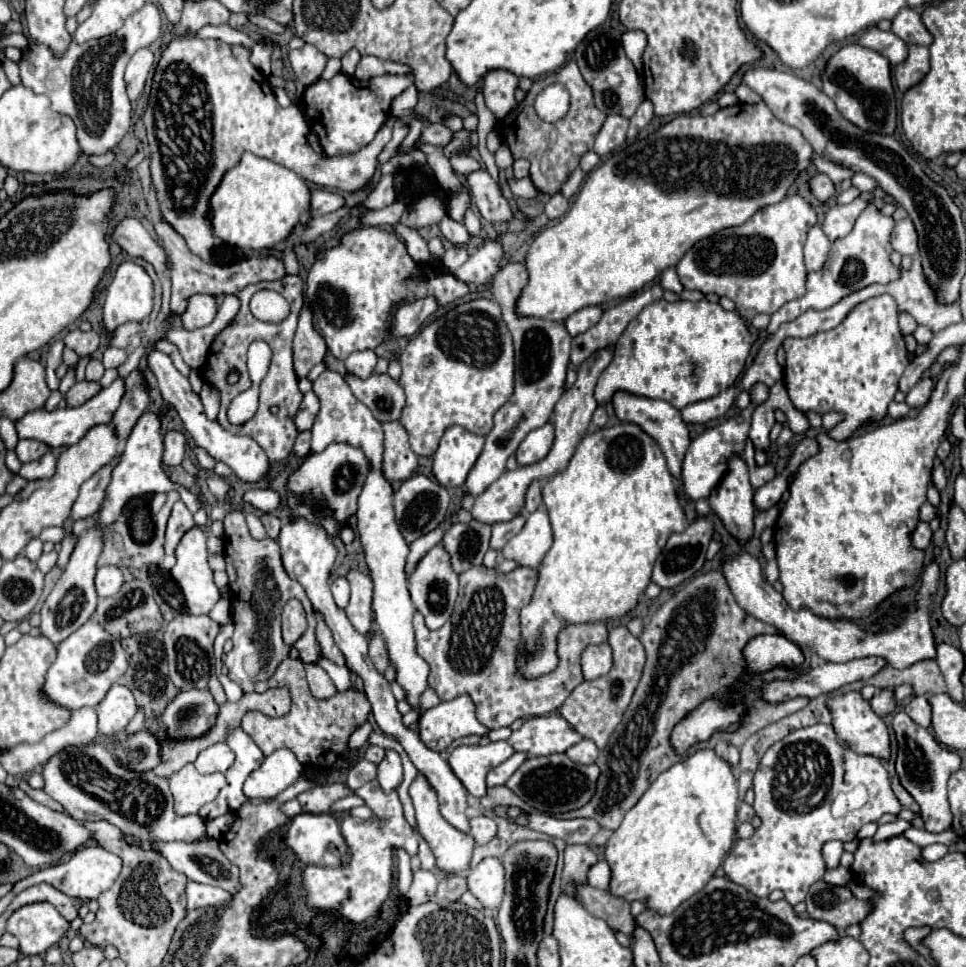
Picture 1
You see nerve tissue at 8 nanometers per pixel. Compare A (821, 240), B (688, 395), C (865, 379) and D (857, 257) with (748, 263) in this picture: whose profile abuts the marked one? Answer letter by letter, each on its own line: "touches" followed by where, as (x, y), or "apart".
A: touches (804, 245)
B: touches (742, 316)
C: apart
D: touches (795, 298)

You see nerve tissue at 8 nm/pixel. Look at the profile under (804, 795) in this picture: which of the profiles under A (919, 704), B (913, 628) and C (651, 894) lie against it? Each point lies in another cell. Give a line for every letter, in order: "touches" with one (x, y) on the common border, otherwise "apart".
A: apart
B: apart
C: touches (728, 853)

